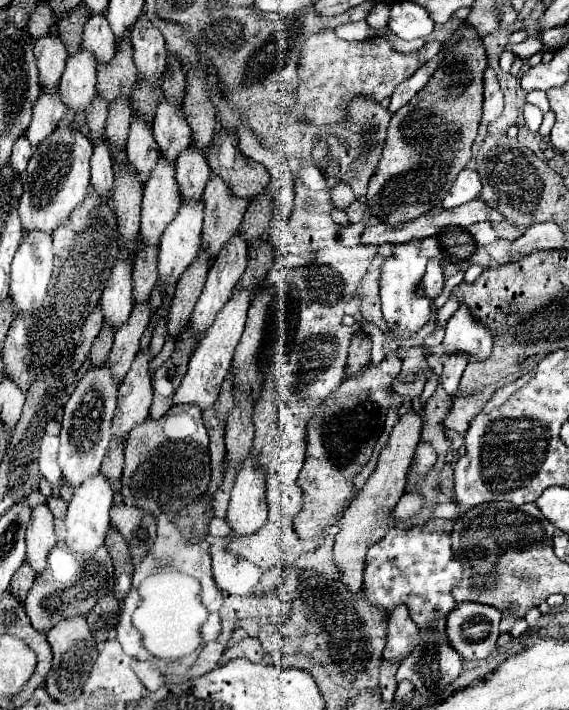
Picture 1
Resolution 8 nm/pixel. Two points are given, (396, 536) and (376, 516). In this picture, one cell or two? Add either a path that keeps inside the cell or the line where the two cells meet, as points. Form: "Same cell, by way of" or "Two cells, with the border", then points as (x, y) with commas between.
Two cells, with the border (369, 548), (372, 547), (372, 544), (377, 543), (380, 538), (383, 538), (389, 527), (393, 524), (392, 512), (399, 500)

